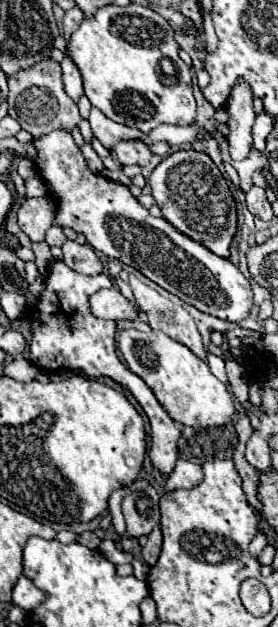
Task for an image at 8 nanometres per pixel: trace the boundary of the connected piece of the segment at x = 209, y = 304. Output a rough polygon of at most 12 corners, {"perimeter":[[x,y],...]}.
{"perimeter":[[66,128],[34,138],[56,226],[206,314],[252,308],[238,266],[94,174]]}

